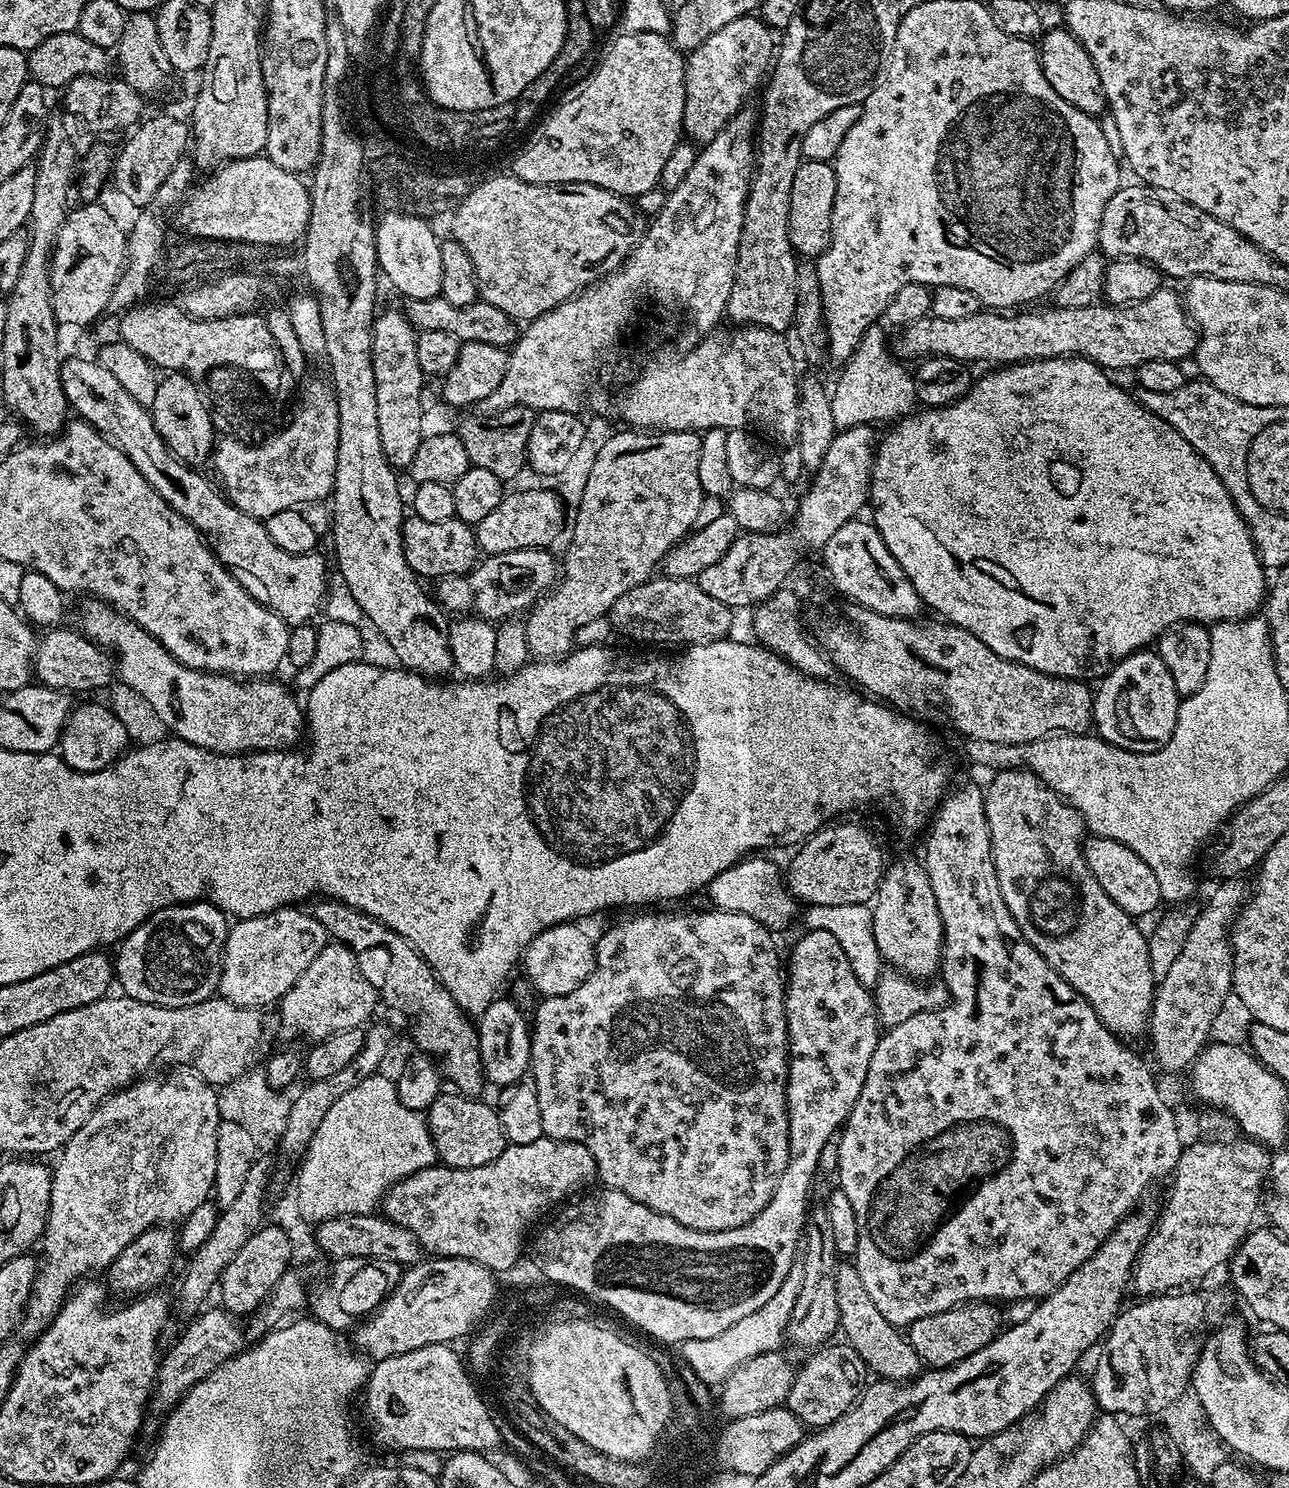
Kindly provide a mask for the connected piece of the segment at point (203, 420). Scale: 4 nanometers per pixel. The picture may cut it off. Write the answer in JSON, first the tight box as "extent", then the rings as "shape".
{"extent":[150,372,218,466],"shape":[[[168,372],[157,383],[157,392],[150,407],[152,421],[166,442],[166,446],[183,464],[204,466],[218,443],[216,428],[212,425],[212,416],[208,413],[209,401],[205,393],[198,387],[196,381],[185,376],[183,372]]]}

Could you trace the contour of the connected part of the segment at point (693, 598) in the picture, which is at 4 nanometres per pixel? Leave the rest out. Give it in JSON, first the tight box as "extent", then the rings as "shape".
{"extent":[610,575,733,646],"shape":[[[657,575],[647,580],[645,584],[634,586],[634,590],[626,590],[618,602],[614,602],[610,613],[610,621],[613,629],[640,644],[680,644],[679,646],[691,646],[693,644],[705,644],[711,640],[723,640],[729,635],[732,628],[733,609],[728,608],[718,598],[710,598],[702,586],[696,584],[695,579],[683,580],[677,576]]]}

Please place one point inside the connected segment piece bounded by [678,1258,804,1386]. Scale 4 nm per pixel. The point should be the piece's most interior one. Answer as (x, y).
(712, 1360)

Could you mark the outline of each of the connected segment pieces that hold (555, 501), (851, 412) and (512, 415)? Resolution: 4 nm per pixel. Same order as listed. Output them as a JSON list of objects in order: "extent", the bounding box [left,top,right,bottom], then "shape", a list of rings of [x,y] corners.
[{"extent":[474,488,565,556],"shape":[[[524,488],[521,492],[505,494],[498,507],[475,524],[474,531],[477,549],[492,556],[523,548],[551,549],[563,528],[565,531],[563,502],[548,488]]]},{"extent":[830,324,915,431],"shape":[[[878,324],[867,328],[854,354],[843,363],[835,386],[830,392],[831,409],[837,431],[852,429],[860,424],[892,422],[911,415],[915,406],[915,377],[901,361],[892,357],[887,331]]]},{"extent":[458,404,538,482],"shape":[[[519,404],[503,408],[501,412],[481,415],[481,420],[464,420],[458,427],[462,446],[466,447],[469,463],[475,467],[488,470],[500,480],[510,482],[520,470],[524,470],[527,461],[526,442],[530,442],[530,430],[534,426],[538,413],[535,408]]]}]

